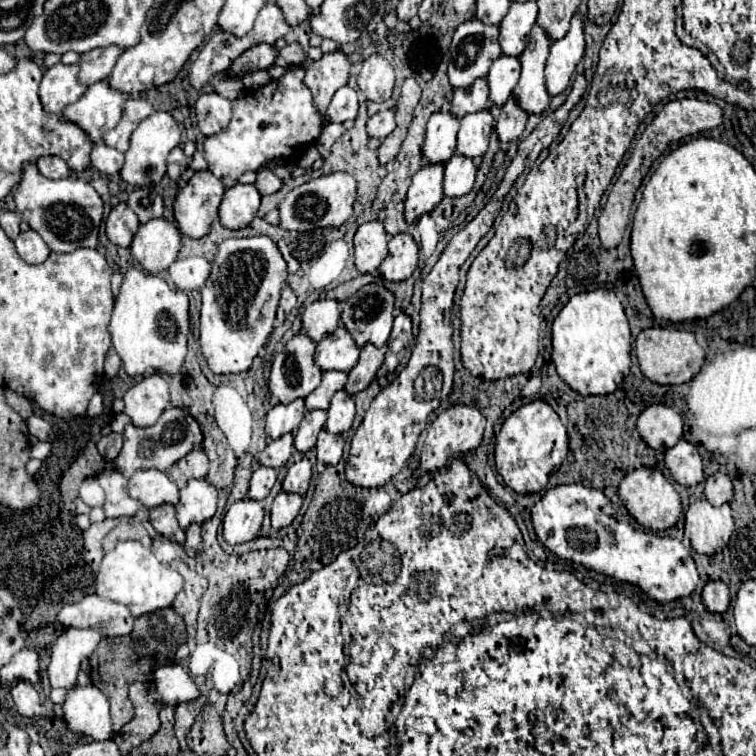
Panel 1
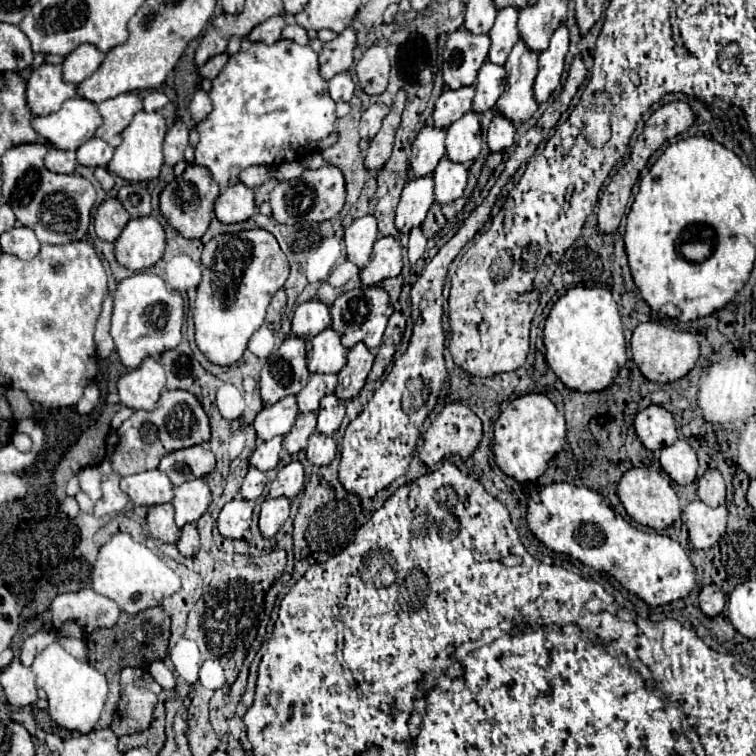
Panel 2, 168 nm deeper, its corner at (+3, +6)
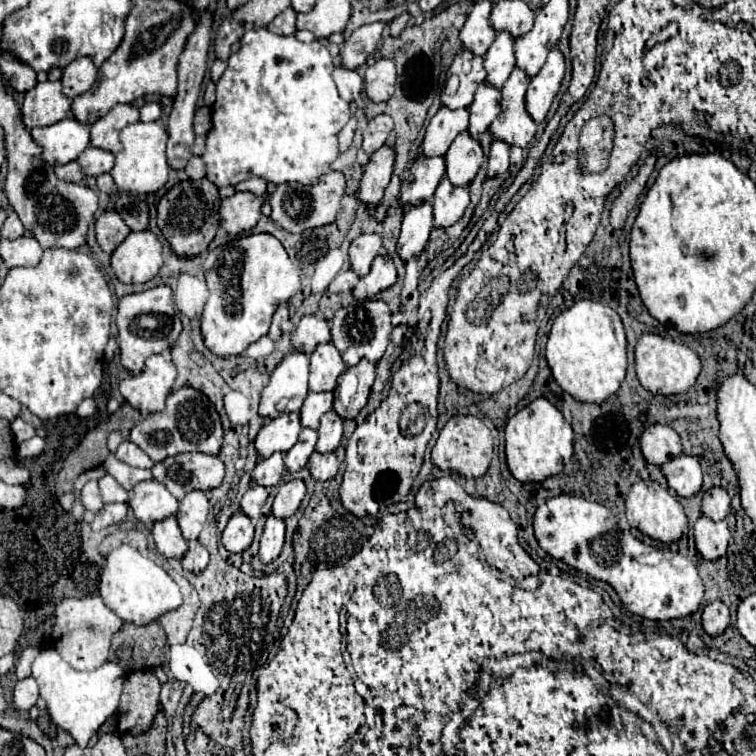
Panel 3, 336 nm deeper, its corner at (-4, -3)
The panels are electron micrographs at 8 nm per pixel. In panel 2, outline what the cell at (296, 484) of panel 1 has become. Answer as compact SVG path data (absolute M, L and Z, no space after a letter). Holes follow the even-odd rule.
M298 459L290 461L288 465L280 467L276 479L272 481L272 487L270 487L270 497L288 497L292 499L294 495L300 493L300 489L304 487L304 467Z

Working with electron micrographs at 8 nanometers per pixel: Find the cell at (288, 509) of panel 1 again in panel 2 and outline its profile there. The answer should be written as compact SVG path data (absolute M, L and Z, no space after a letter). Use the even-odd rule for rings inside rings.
M266 497L260 511L260 531L264 537L274 537L290 515L288 497Z

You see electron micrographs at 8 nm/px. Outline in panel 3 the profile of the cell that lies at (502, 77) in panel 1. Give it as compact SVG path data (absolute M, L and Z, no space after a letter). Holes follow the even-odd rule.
M485 82L475 92L475 98L469 106L469 128L467 128L467 132L473 138L479 138L483 132L487 132L489 124L499 116L499 110L501 110L499 98L501 98L501 92L493 86L487 86Z

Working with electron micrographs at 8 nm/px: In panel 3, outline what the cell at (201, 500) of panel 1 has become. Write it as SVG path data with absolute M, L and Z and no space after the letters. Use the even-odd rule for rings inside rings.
M193 490L189 492L181 502L179 502L179 510L177 510L177 522L179 528L183 532L185 540L197 540L205 520L209 514L209 502L205 492L201 490Z

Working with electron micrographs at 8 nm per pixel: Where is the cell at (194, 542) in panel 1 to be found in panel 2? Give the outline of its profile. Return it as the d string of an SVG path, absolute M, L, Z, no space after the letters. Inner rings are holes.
M188 523L182 527L182 535L178 539L178 551L184 555L184 557L192 557L198 549L200 549L200 537L198 537L198 529L196 525Z

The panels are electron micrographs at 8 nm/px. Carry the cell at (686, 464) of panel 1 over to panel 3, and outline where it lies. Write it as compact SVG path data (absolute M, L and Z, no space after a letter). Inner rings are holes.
M681 454L679 458L673 458L671 462L661 466L669 488L677 492L677 496L693 496L701 490L701 466L695 456Z

